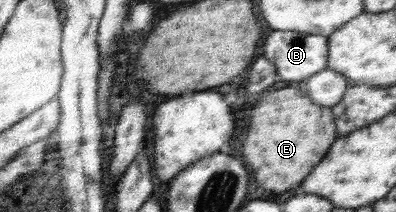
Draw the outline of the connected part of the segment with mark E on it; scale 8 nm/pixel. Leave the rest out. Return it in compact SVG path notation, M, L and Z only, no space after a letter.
M285 87L261 97L253 109L251 127L243 141L243 157L253 169L253 177L259 187L285 193L301 186L303 179L312 173L313 167L328 155L337 139L336 119L332 107L315 105L309 97L295 93L295 89Z

